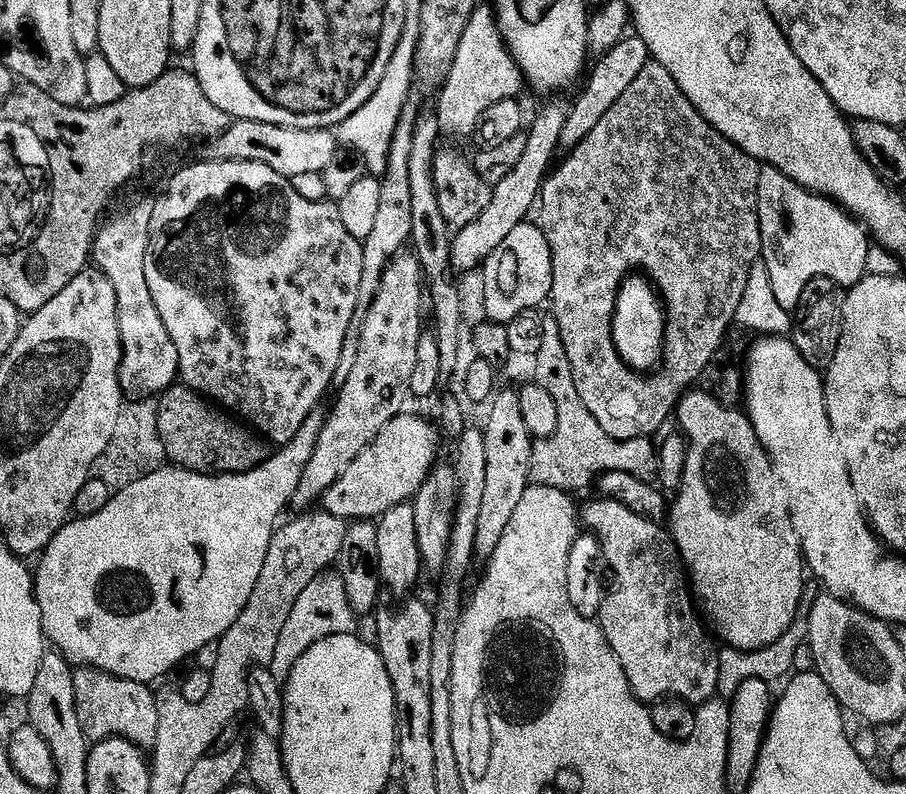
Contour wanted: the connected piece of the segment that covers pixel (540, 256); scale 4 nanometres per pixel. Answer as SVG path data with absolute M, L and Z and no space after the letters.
M525 222L514 226L514 231L512 231L506 238L506 242L502 242L500 251L495 257L494 263L496 263L496 288L488 288L484 292L484 312L489 321L493 324L509 324L514 318L518 318L524 312L531 312L533 310L539 309L541 307L540 303L547 301L552 295L552 279L554 278L554 266L552 265L552 246L548 241L548 234L544 231L543 227L536 222Z

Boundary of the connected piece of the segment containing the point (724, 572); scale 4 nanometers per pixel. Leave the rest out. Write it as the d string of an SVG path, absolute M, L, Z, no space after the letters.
M689 391L678 405L678 420L679 416L681 428L679 431L688 442L688 457L684 477L675 493L675 496L677 495L676 504L674 500L670 508L670 521L672 520L670 531L672 539L676 541L676 549L680 552L680 559L684 561L684 567L690 577L691 591L694 593L707 623L711 625L715 635L721 641L724 639L723 643L727 647L737 648L743 652L753 652L759 648L765 648L778 642L778 638L782 638L782 634L786 634L786 630L790 630L790 626L796 621L797 616L801 615L800 603L804 600L804 576L806 577L804 551L800 549L800 539L792 521L792 503L788 497L788 491L786 486L782 486L776 468L772 465L767 450L762 446L752 421L739 407L726 407L711 391L710 393Z

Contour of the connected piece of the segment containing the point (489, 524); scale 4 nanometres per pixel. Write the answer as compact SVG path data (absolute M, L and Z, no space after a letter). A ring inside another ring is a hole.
M519 391L502 392L491 401L492 413L488 416L488 425L483 425L482 428L486 442L486 491L482 497L482 511L478 517L476 550L484 558L498 550L502 534L506 534L506 526L510 526L510 518L514 518L514 510L518 510L522 494L526 494L530 483L528 475L531 474L534 463L534 438L526 430L526 421L522 418Z

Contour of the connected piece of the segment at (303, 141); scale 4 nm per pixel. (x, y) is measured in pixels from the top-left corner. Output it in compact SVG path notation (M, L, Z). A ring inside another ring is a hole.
M236 120L229 123L223 134L216 137L214 156L218 160L249 160L265 164L270 166L270 170L289 178L298 174L323 174L326 166L330 166L330 162L336 157L336 140L338 141L337 133L326 128L302 130L257 120Z

